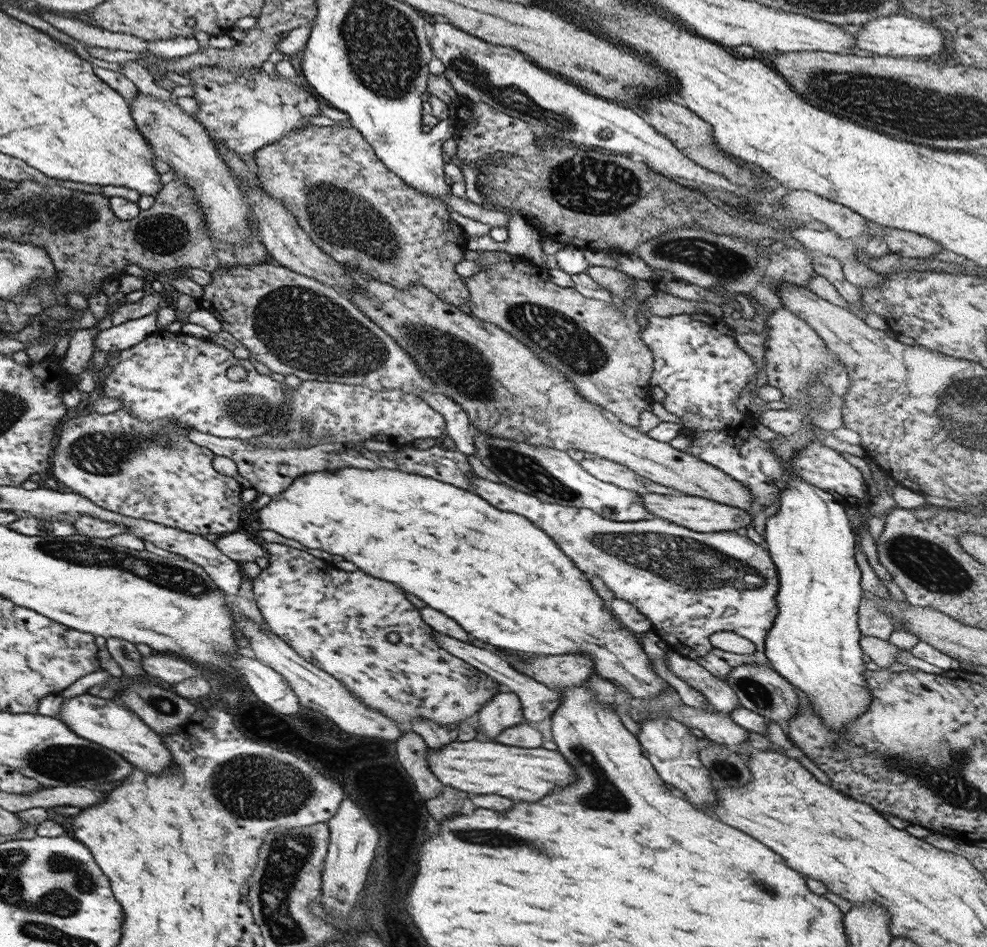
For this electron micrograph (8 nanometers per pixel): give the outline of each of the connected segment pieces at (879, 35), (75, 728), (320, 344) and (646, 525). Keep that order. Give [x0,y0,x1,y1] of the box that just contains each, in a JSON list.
[[855,14,944,58],[59,693,174,774],[197,260,439,395],[471,476,780,681]]

